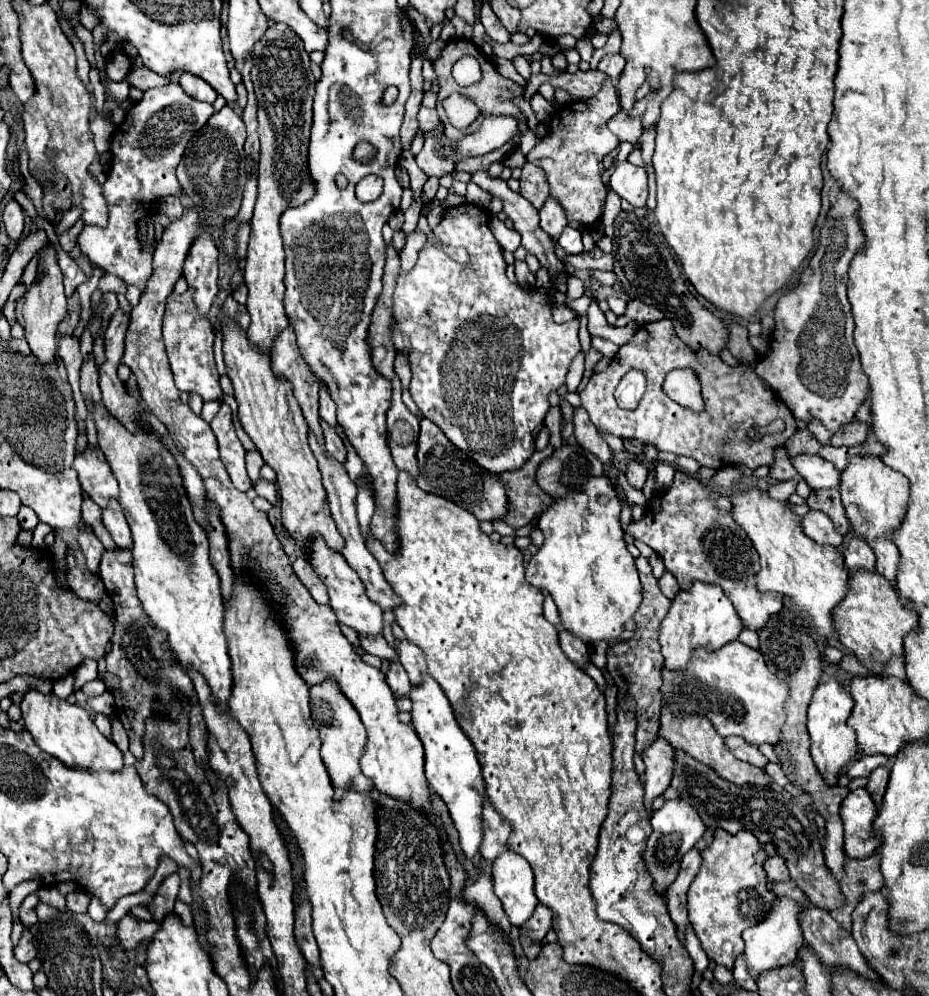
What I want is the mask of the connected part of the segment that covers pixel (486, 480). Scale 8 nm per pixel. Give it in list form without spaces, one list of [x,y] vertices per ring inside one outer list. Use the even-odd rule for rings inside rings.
[[[426,418],[420,424],[416,456],[418,456],[418,466],[420,466],[420,474],[416,482],[422,490],[438,494],[462,506],[464,510],[472,512],[478,520],[488,520],[488,522],[506,520],[510,500],[508,500],[508,488],[500,480],[500,474],[490,474],[488,470],[472,462],[472,458],[468,458],[464,452],[456,450],[456,446],[448,442],[444,432]]]

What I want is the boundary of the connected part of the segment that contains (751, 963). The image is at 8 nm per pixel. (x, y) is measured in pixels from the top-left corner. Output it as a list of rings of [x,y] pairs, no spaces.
[[[776,898],[772,912],[766,916],[766,920],[754,928],[744,930],[742,934],[746,948],[744,948],[744,960],[748,966],[748,972],[752,978],[758,978],[760,974],[768,970],[776,970],[788,964],[794,964],[798,958],[798,950],[804,944],[802,930],[798,926],[798,906],[796,902],[788,898]]]

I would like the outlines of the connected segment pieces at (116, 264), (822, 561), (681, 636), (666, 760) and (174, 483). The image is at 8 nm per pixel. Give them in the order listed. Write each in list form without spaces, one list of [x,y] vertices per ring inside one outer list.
[[[178,84],[150,88],[144,92],[142,100],[130,106],[126,120],[116,128],[118,136],[112,136],[110,142],[114,160],[102,188],[110,208],[108,226],[84,226],[78,236],[78,246],[90,262],[122,278],[126,284],[140,288],[146,286],[152,274],[152,256],[142,252],[142,244],[136,236],[138,222],[154,212],[154,204],[150,204],[152,200],[160,200],[168,194],[180,194],[182,188],[176,180],[176,166],[190,138],[208,122],[212,114],[212,104],[190,98]]]
[[[748,490],[732,496],[732,516],[746,530],[754,548],[760,554],[760,572],[756,576],[756,586],[760,590],[774,590],[788,596],[800,616],[810,618],[816,634],[822,640],[830,640],[836,634],[832,610],[848,594],[850,574],[844,566],[844,554],[832,546],[820,546],[808,538],[800,528],[800,518],[790,512],[782,502],[772,500],[766,492]]]
[[[694,582],[694,586],[688,592],[678,592],[678,596],[672,600],[672,606],[666,614],[666,618],[660,624],[660,646],[664,656],[664,668],[672,672],[682,672],[694,650],[718,650],[726,642],[736,640],[736,636],[742,630],[742,620],[738,618],[732,602],[728,596],[720,590],[716,584],[702,584]]]
[[[660,736],[650,748],[644,750],[642,760],[646,764],[644,772],[644,806],[648,816],[652,814],[652,800],[662,796],[664,790],[670,786],[672,780],[672,766],[674,754],[672,746]]]
[[[102,406],[102,410],[94,412],[96,428],[98,428],[98,444],[104,452],[118,484],[120,484],[120,504],[124,508],[124,514],[128,518],[134,546],[132,546],[132,558],[134,558],[134,572],[136,572],[136,588],[138,598],[142,602],[142,608],[146,616],[152,620],[152,626],[166,632],[168,636],[168,648],[176,656],[182,670],[190,672],[196,670],[204,676],[214,702],[220,710],[226,710],[228,698],[232,694],[232,660],[228,654],[228,642],[224,634],[224,600],[220,594],[220,580],[216,570],[210,564],[208,558],[208,536],[206,532],[196,524],[192,516],[190,500],[186,498],[178,466],[168,450],[160,442],[156,442],[148,434],[130,434],[116,418],[108,414],[108,410]]]

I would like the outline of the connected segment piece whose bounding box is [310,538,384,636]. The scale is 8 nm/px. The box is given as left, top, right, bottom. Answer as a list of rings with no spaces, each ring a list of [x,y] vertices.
[[[316,538],[310,550],[310,564],[318,572],[318,576],[326,582],[328,594],[330,594],[330,606],[334,608],[334,614],[338,616],[338,622],[356,630],[358,636],[378,636],[382,634],[382,608],[372,602],[364,590],[364,584],[360,582],[358,574],[346,564],[344,556],[330,550],[322,538]]]

